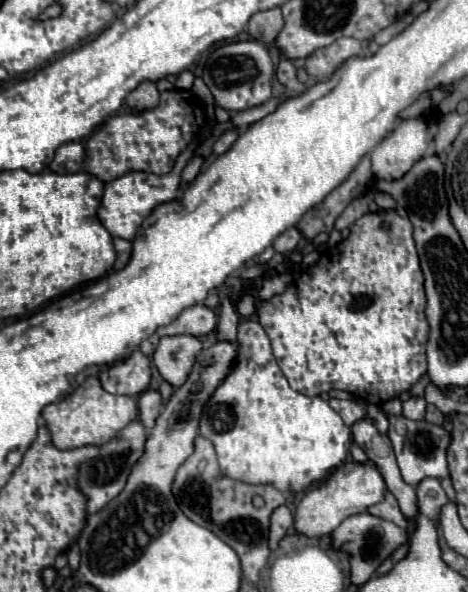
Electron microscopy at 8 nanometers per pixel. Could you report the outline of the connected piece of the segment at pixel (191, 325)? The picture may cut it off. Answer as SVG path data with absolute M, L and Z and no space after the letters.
M193 305L193 307L187 307L173 323L169 323L169 327L159 327L155 331L155 337L169 337L169 335L201 337L211 333L215 329L215 323L217 323L217 317L209 307Z

